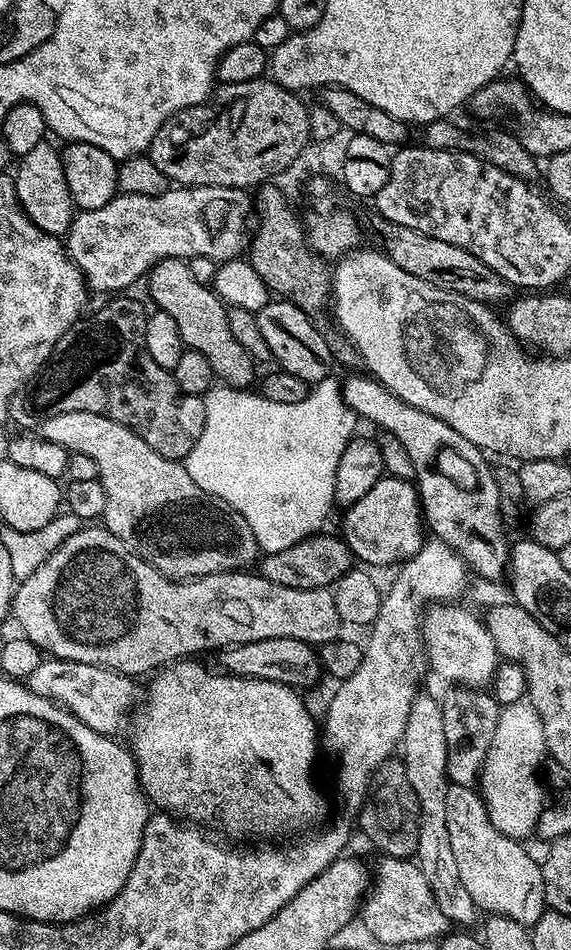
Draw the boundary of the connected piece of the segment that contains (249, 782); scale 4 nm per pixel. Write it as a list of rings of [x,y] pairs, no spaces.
[[[181,658],[157,671],[155,675],[151,677],[152,685],[148,688],[148,701],[144,704],[144,713],[137,718],[136,721],[133,719],[132,724],[132,740],[136,743],[136,748],[134,747],[134,759],[138,765],[138,775],[140,778],[140,783],[144,789],[144,795],[148,797],[149,801],[157,809],[163,810],[177,818],[187,818],[192,822],[204,822],[208,816],[208,812],[216,812],[216,816],[225,824],[228,828],[233,828],[234,831],[240,832],[244,827],[248,827],[252,832],[264,832],[267,828],[272,828],[276,824],[276,816],[308,816],[316,808],[316,788],[312,785],[312,763],[316,760],[316,748],[318,752],[318,720],[308,713],[308,708],[304,705],[303,700],[300,698],[295,687],[279,684],[279,682],[270,682],[269,680],[259,680],[258,678],[252,678],[250,676],[236,676],[233,674],[225,674],[223,671],[215,670],[216,672],[211,672],[204,664],[199,664],[196,658]]]

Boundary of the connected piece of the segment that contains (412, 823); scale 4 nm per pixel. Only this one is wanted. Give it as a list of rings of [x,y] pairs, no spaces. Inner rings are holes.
[[[399,759],[385,760],[384,772],[372,775],[358,819],[361,830],[368,835],[369,842],[380,851],[380,854],[408,858],[415,853],[420,833],[420,803],[412,785],[409,769]]]

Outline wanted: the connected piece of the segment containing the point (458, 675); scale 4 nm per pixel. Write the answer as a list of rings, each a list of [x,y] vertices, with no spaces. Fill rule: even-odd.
[[[456,602],[447,604],[436,604],[431,610],[425,611],[422,617],[422,635],[426,649],[426,660],[432,668],[444,680],[452,680],[453,685],[467,686],[477,690],[491,685],[492,679],[496,676],[496,667],[502,663],[502,657],[496,651],[494,640],[488,632],[487,623],[480,620],[468,608],[459,608],[461,605]]]

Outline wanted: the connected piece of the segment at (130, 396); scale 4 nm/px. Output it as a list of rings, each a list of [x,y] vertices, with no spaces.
[[[116,294],[105,300],[108,301],[97,312],[89,311],[74,326],[70,326],[70,330],[66,330],[62,338],[58,338],[48,361],[24,384],[24,401],[21,402],[20,409],[19,404],[15,409],[15,419],[17,416],[20,420],[35,421],[59,412],[86,410],[102,414],[106,418],[114,418],[114,422],[122,422],[122,426],[137,432],[158,454],[171,460],[183,461],[204,429],[204,396],[195,396],[181,390],[175,375],[169,369],[158,366],[154,358],[150,358],[150,350],[146,350],[146,322],[149,313],[144,312],[138,301],[131,300],[128,294]]]

